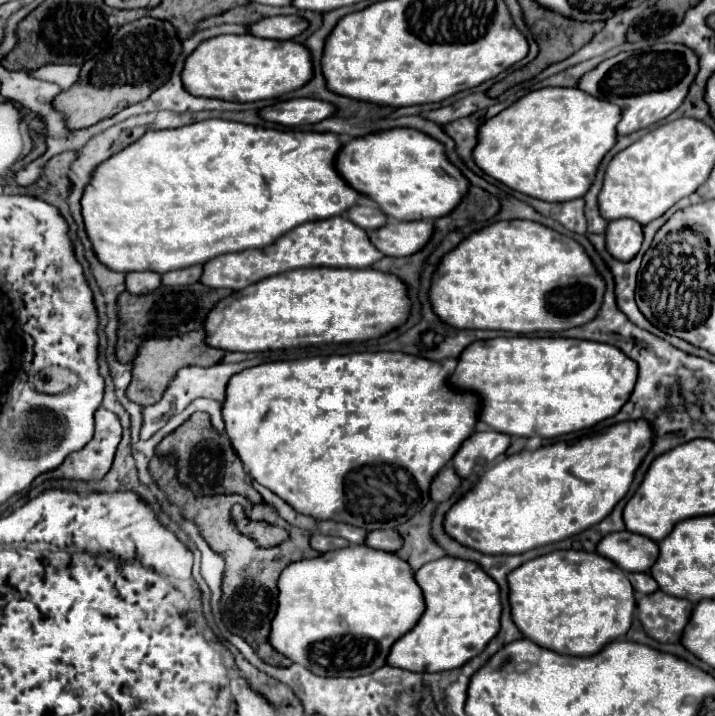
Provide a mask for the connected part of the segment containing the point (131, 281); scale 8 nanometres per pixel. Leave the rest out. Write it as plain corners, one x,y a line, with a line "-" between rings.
128,272
126,274
126,290
134,296
148,294
160,286
160,274
156,272

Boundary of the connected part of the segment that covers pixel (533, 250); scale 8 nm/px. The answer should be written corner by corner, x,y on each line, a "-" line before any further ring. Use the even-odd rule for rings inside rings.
502,220
472,232
454,250
442,256
428,290
432,310
444,324
454,328
500,330
514,334
562,332
586,324
596,316
602,296
604,280
594,270
582,246
530,220

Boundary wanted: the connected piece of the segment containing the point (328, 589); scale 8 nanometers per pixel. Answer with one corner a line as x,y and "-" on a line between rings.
364,544
324,552
316,558
292,562
278,578
278,608
270,624
270,646
288,660
302,664
316,676
364,676
386,664
390,646
414,628
424,612
414,572
392,552
372,550

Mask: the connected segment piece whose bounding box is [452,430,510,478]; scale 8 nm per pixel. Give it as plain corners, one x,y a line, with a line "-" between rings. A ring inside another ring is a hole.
474,432
470,434
458,452
452,458
452,466
460,478
468,478
478,458
486,458
488,462
496,460
510,444
510,436
500,432

